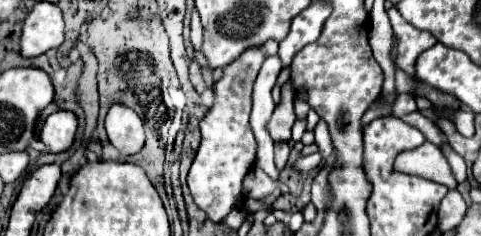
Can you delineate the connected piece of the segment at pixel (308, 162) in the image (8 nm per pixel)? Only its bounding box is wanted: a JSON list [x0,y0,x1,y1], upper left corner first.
[294,153,322,173]

